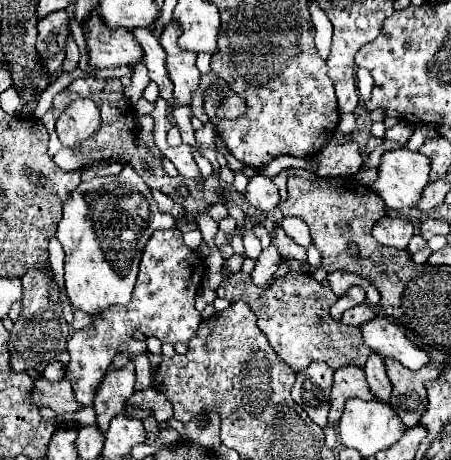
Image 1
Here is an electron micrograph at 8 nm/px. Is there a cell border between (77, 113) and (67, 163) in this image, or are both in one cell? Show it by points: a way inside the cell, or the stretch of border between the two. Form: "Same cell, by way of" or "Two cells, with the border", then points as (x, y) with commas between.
Two cells, with the border (56, 124), (58, 138), (67, 149), (74, 149), (76, 146), (82, 145), (93, 135)

